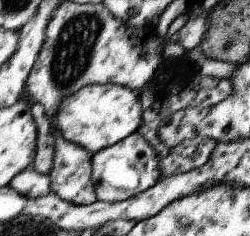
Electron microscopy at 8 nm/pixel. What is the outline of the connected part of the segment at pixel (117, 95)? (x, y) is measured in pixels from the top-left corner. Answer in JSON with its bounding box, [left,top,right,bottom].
[52,83,143,155]

